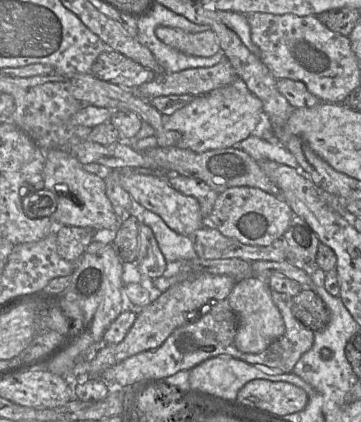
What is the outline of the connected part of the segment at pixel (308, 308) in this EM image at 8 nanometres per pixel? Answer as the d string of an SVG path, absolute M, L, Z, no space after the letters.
M302 289L292 297L292 313L296 319L314 332L326 328L331 319L328 306L311 289Z

